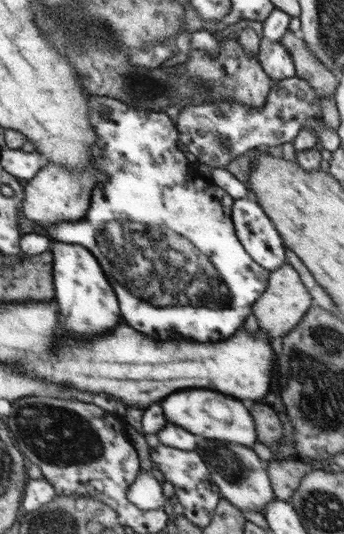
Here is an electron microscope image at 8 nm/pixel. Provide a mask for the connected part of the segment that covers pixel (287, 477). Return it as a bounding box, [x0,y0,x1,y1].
[270,459,312,502]

